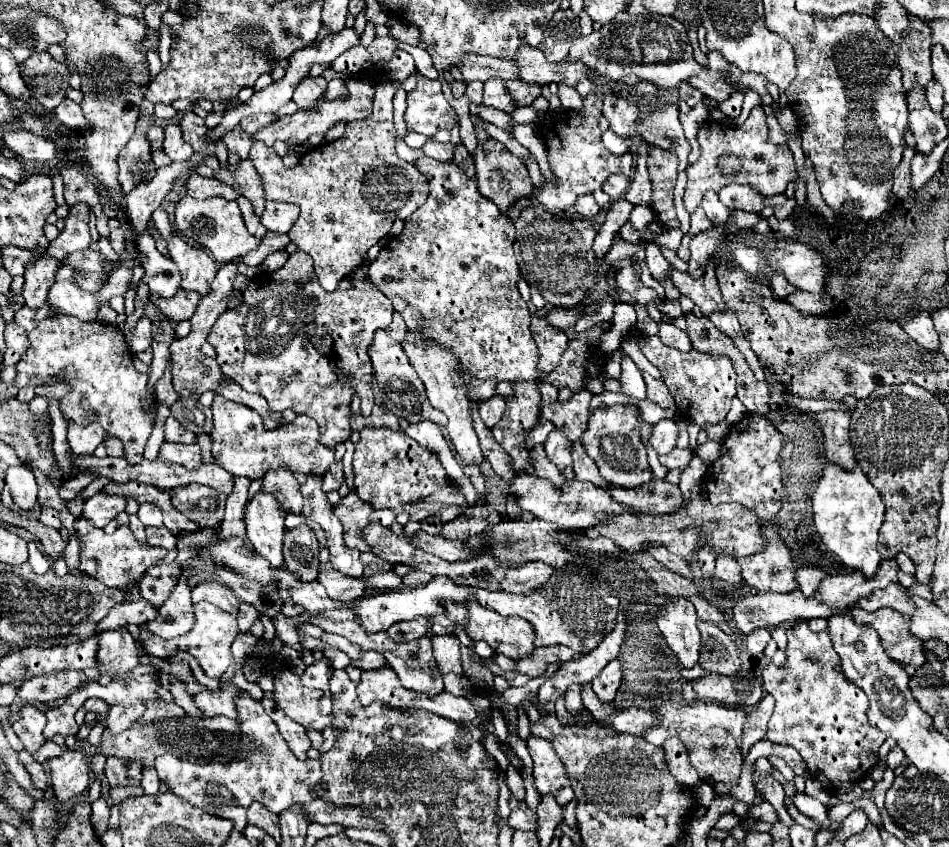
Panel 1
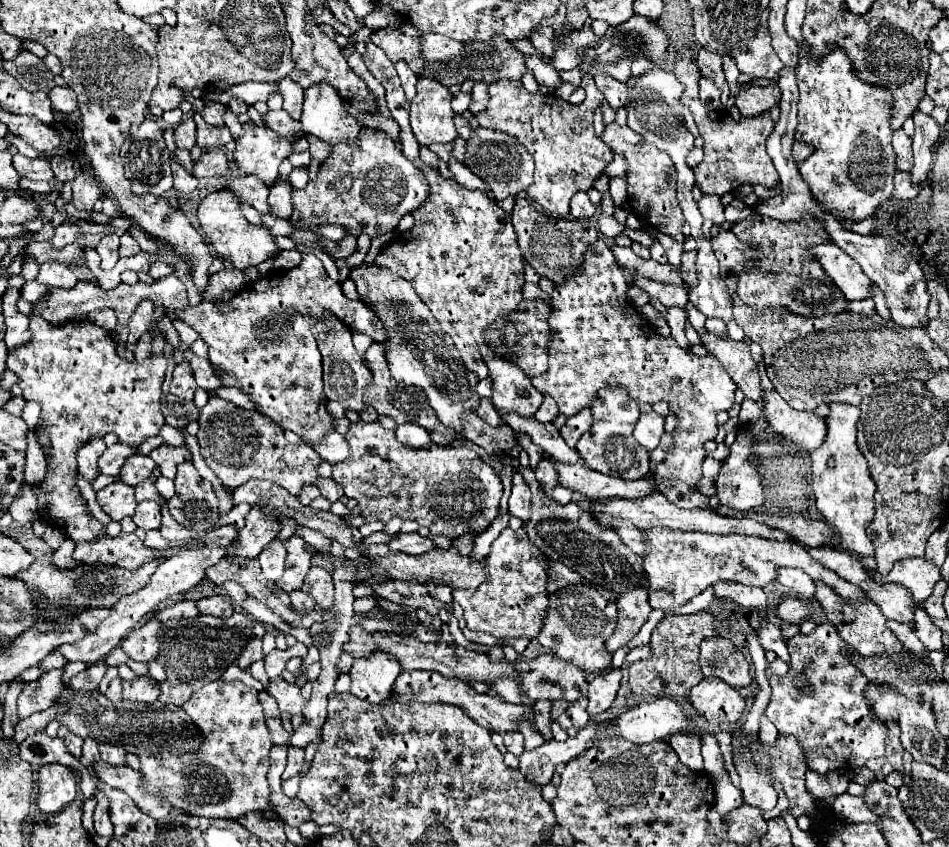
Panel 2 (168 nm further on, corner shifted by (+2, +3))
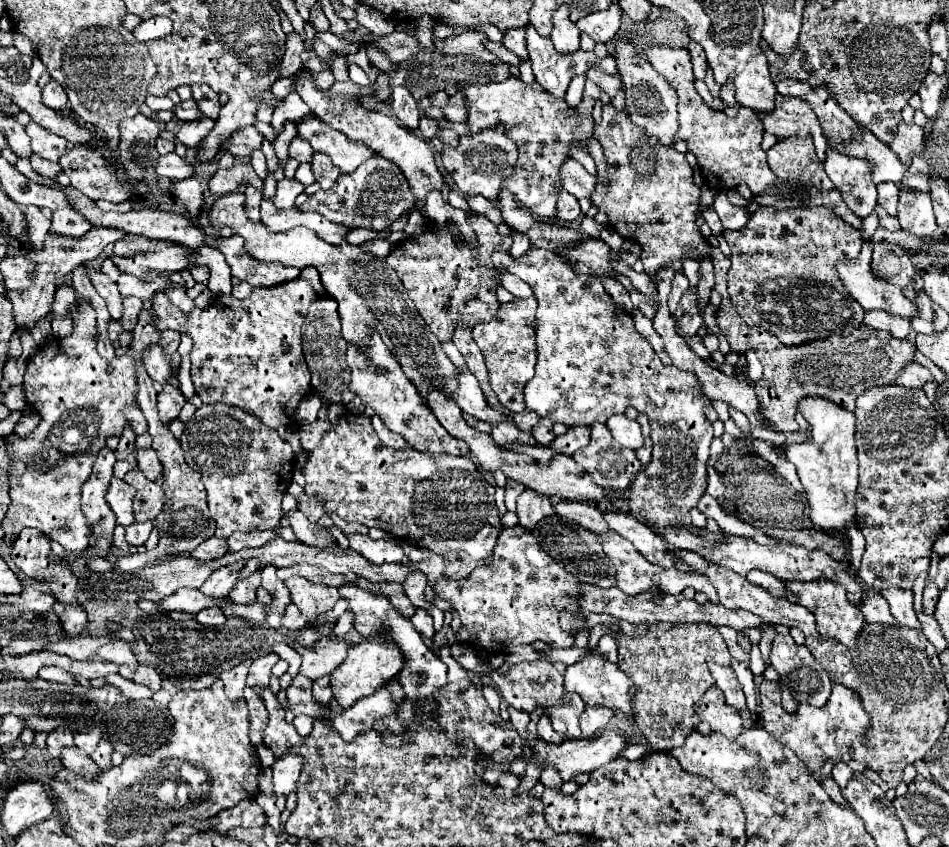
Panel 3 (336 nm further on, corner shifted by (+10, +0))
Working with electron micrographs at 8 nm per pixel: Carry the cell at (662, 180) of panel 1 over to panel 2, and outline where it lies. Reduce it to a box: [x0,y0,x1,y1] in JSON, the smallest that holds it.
[602,123,686,245]

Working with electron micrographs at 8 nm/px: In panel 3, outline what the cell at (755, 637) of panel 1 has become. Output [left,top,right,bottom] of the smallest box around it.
[770,634,832,706]

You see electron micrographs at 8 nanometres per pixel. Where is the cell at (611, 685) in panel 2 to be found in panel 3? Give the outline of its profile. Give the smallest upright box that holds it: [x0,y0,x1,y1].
[580,706,614,738]

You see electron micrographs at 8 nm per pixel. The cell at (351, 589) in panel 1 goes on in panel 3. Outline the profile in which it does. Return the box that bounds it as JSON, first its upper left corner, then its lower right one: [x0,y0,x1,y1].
[286,576,340,620]

